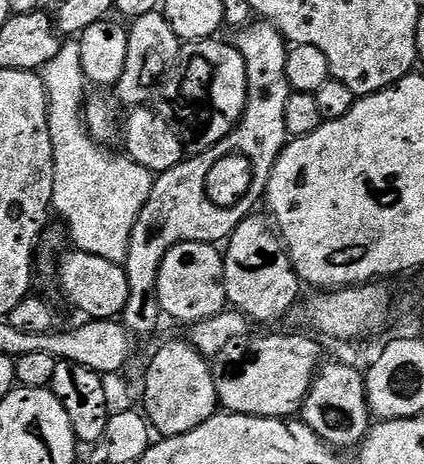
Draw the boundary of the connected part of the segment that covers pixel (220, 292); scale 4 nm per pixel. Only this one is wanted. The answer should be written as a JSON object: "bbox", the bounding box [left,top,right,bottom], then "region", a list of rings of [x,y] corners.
{"bbox":[155,242,228,324],"region":[[[182,242],[161,260],[155,294],[159,297],[159,308],[164,315],[179,322],[194,324],[204,322],[224,313],[228,305],[223,287],[223,254],[218,245],[209,242]]]}

